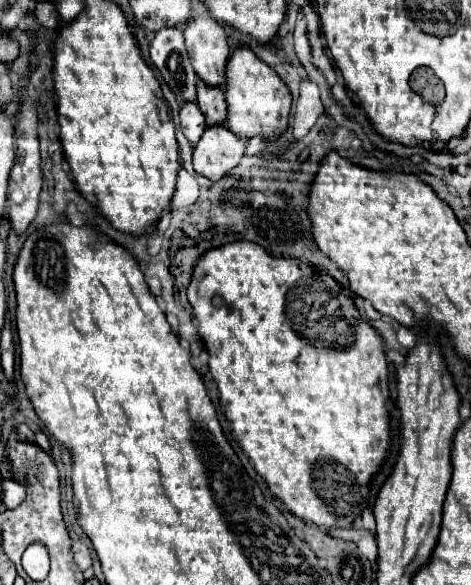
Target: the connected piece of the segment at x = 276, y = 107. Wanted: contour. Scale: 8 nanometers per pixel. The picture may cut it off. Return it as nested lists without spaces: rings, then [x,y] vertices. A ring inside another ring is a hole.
[[[235,47],[227,61],[225,73],[225,101],[227,101],[227,127],[239,137],[261,135],[273,139],[287,129],[287,119],[291,111],[291,93],[279,75],[263,63],[251,47]]]

